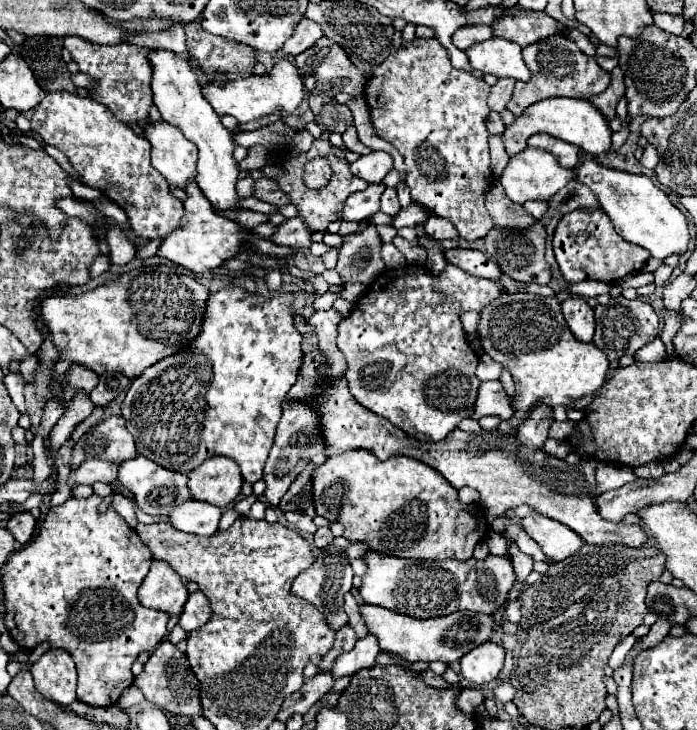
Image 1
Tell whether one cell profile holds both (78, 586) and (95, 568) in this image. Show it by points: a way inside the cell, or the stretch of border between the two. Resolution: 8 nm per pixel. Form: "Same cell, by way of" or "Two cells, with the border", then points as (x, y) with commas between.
Same cell, by way of (88, 579)

